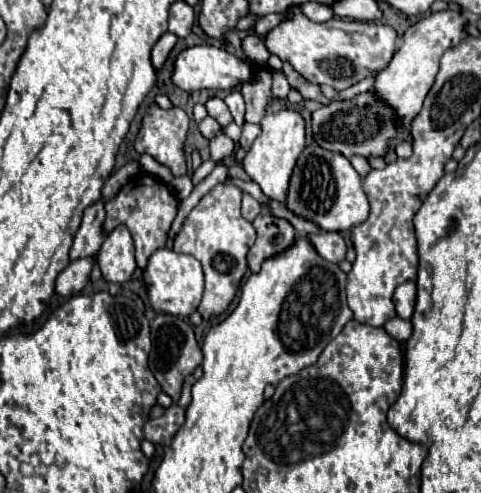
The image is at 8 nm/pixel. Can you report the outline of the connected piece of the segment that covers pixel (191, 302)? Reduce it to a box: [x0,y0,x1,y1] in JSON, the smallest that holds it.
[143,249,203,315]

